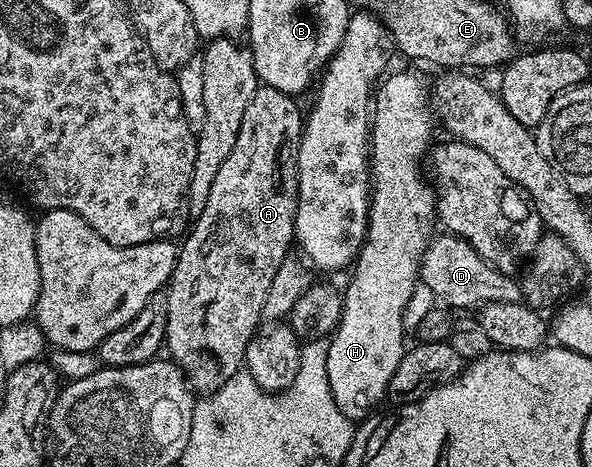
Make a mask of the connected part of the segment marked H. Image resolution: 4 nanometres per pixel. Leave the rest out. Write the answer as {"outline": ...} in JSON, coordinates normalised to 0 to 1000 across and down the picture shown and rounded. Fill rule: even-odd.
{"outline":[[[679,150],[660,167],[647,165],[628,212],[628,268],[622,278],[622,313],[628,323],[628,413],[622,424],[622,482],[617,486],[617,516],[610,520],[590,580],[591,606],[578,630],[578,681],[569,704],[554,724],[557,743],[551,773],[561,857],[568,857],[568,874],[574,874],[574,882],[581,882],[581,891],[593,899],[610,899],[633,884],[644,872],[639,867],[652,852],[662,797],[669,797],[682,756],[682,668],[701,612],[709,604],[709,563],[713,544],[720,537],[721,505],[735,499],[736,409],[723,388],[715,355],[730,313],[725,287],[731,283],[733,270],[736,278],[736,261],[730,251],[721,195],[720,201],[713,195],[718,184],[718,171],[703,152]]]}

